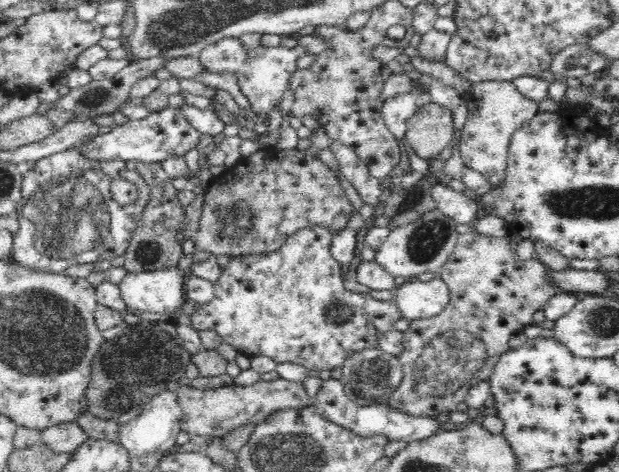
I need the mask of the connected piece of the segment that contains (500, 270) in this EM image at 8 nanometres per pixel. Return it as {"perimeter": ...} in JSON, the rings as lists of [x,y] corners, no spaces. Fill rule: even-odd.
{"perimeter":[[[478,232],[459,234],[456,240],[456,248],[454,248],[454,251],[450,254],[450,258],[448,258],[448,262],[444,264],[442,272],[440,272],[440,279],[442,279],[448,287],[449,301],[438,314],[428,318],[421,318],[418,321],[411,321],[410,327],[404,332],[404,347],[400,351],[400,354],[397,354],[403,370],[402,380],[398,383],[398,386],[386,396],[386,404],[393,409],[399,410],[401,413],[409,414],[413,417],[437,418],[439,414],[444,414],[444,412],[458,410],[458,404],[464,401],[464,397],[467,395],[471,386],[474,386],[480,381],[487,380],[493,373],[495,364],[501,354],[510,350],[510,338],[512,338],[514,334],[524,332],[524,329],[528,326],[534,325],[532,316],[534,316],[538,310],[544,308],[545,304],[558,292],[558,288],[556,288],[555,283],[552,282],[549,268],[545,268],[536,258],[532,258],[531,261],[519,258],[518,254],[515,252],[514,245],[515,241],[509,237],[486,236],[486,234],[478,234]]]}

